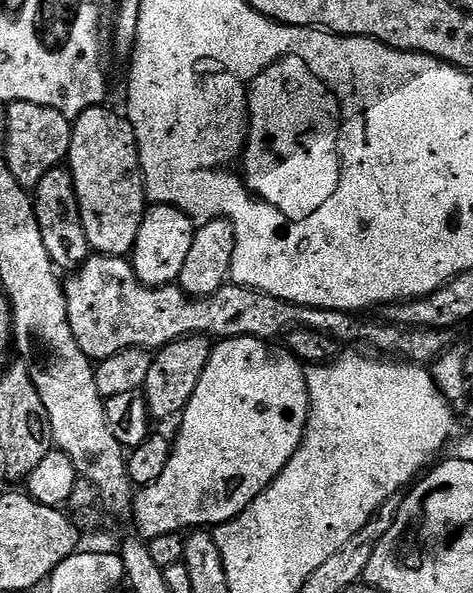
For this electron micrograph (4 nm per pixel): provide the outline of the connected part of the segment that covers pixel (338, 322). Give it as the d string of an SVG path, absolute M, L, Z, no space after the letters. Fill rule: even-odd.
M92 255L88 257L87 261L83 264L82 269L78 270L74 275L68 276L65 281L65 292L67 294L67 310L69 311L69 327L73 327L73 335L77 339L77 343L81 347L81 351L85 351L85 355L90 357L92 362L98 363L109 359L113 355L117 355L121 351L126 349L146 349L148 351L158 351L163 348L164 345L173 343L174 341L180 341L183 337L193 337L196 335L206 335L211 339L226 339L229 337L256 337L259 341L266 341L268 343L274 342L274 337L282 338L284 334L292 329L308 329L314 333L320 333L322 337L326 337L336 343L342 343L342 341L360 341L363 345L368 345L368 350L374 351L376 354L382 355L387 359L398 359L400 361L406 361L412 365L422 365L424 367L430 366L434 361L438 359L441 354L452 344L450 332L442 329L408 329L402 325L392 325L390 323L378 323L374 325L371 321L358 321L356 314L351 311L344 311L341 309L314 309L311 305L294 305L288 301L282 301L276 297L270 297L267 293L259 293L256 289L246 289L240 285L234 283L228 283L223 285L214 293L208 297L202 299L196 299L194 297L187 296L182 289L179 288L178 284L174 285L162 285L156 289L148 289L147 286L140 283L135 274L135 269L131 266L130 260L127 257L105 257L102 255Z

